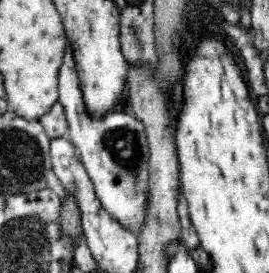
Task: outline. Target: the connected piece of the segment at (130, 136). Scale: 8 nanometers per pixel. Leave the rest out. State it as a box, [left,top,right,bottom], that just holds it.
[57,44,149,232]

